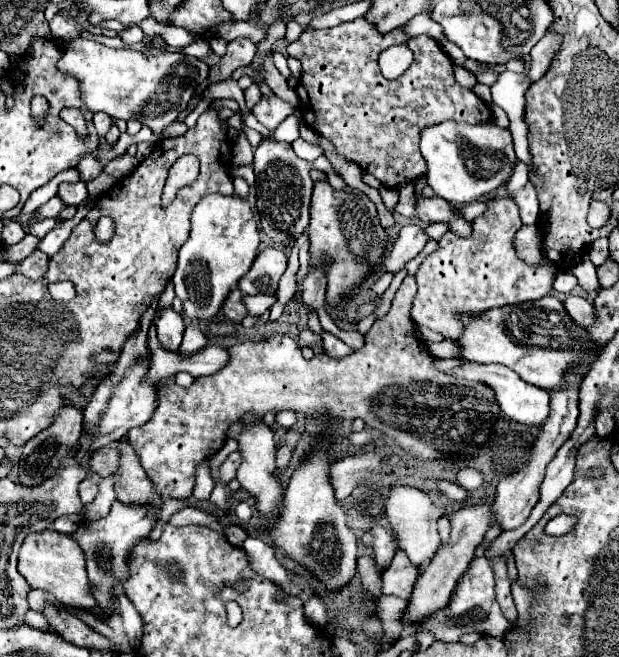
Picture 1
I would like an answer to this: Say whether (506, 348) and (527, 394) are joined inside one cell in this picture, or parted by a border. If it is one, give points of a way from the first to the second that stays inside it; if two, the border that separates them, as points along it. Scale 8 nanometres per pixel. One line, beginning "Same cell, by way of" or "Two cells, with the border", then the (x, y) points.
Two cells, with the border (458, 358), (462, 361), (479, 364), (502, 364), (507, 366), (507, 368), (511, 368), (525, 382), (548, 391)

